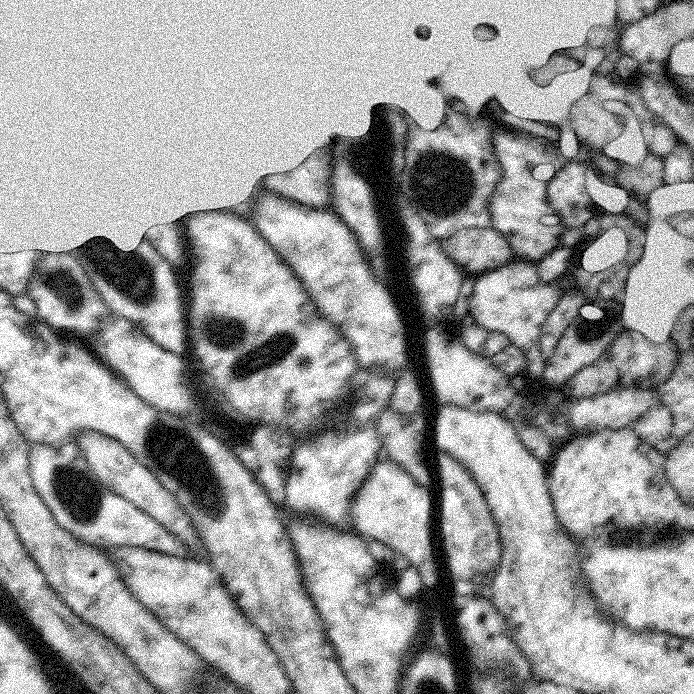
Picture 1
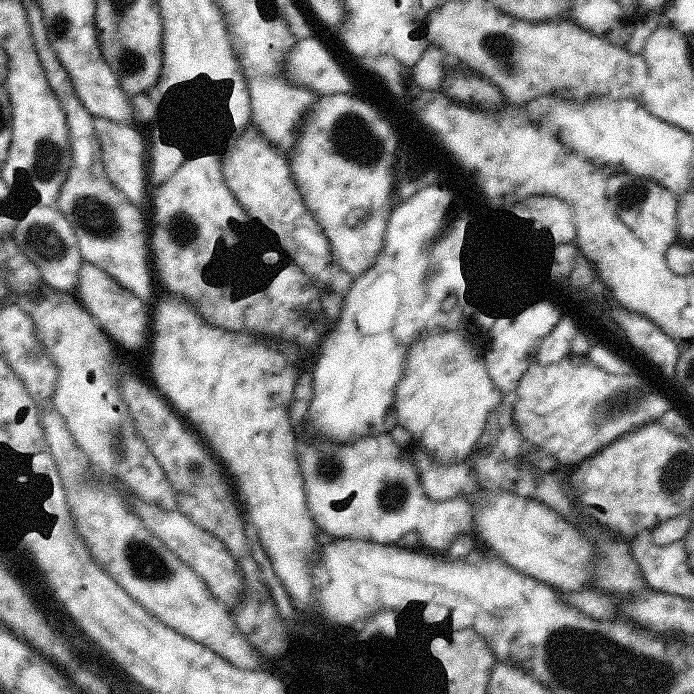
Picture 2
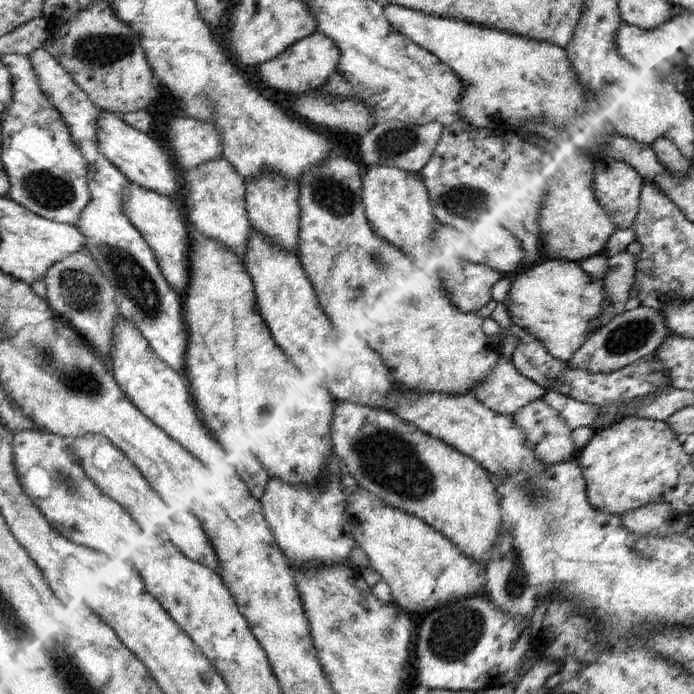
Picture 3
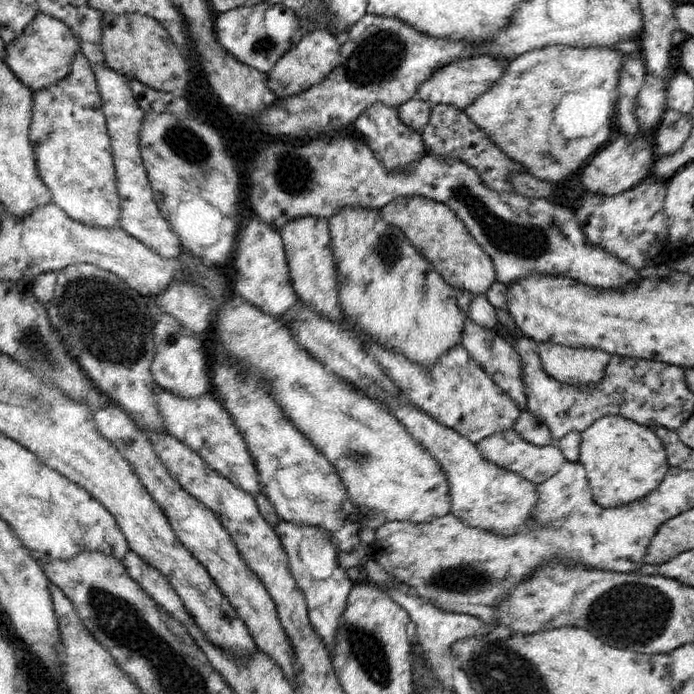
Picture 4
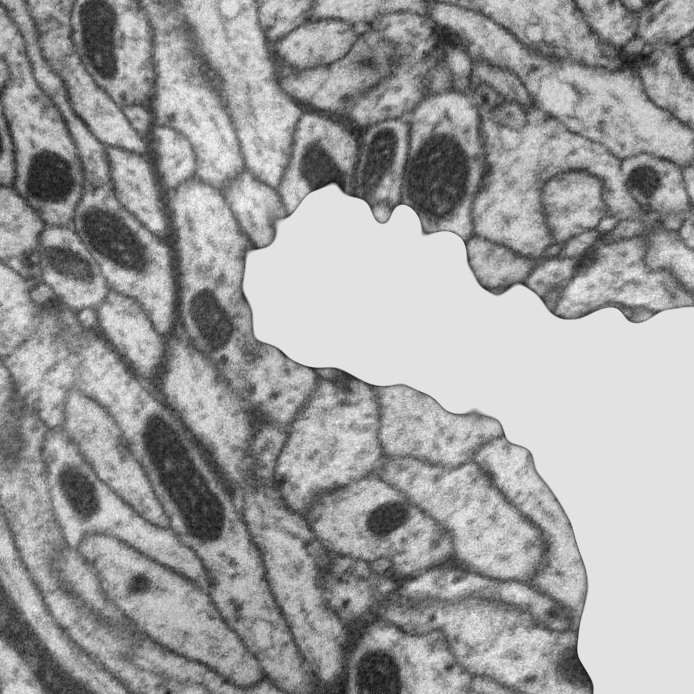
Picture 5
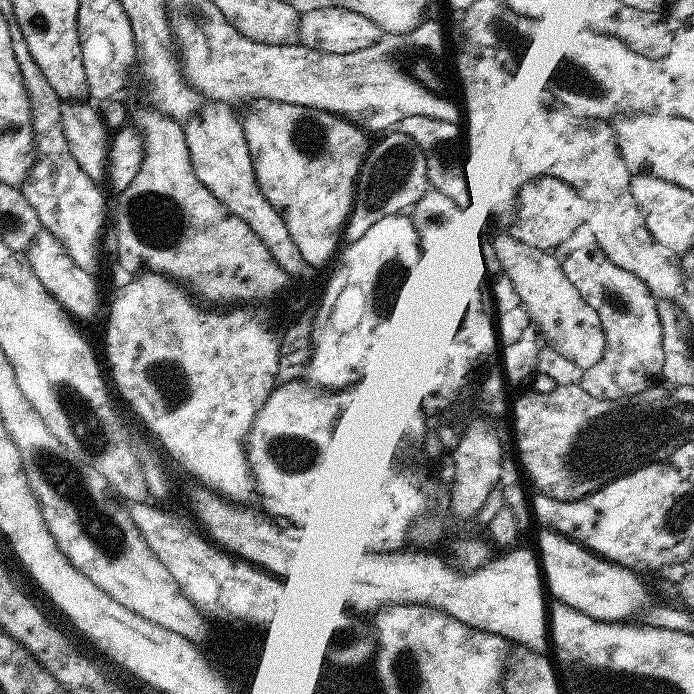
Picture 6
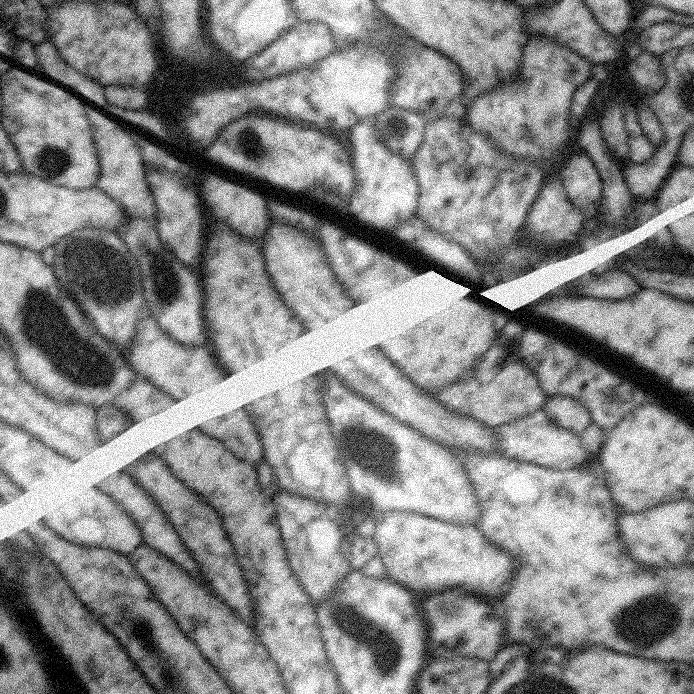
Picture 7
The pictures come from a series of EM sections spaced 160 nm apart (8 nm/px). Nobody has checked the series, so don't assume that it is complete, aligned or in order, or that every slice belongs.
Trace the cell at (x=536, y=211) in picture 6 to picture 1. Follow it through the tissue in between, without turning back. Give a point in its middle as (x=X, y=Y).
(x=574, y=193)

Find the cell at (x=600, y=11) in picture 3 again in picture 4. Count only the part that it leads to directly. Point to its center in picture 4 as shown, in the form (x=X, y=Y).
(x=514, y=114)

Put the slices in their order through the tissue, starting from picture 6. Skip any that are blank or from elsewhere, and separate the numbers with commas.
6, 2, 5, 1, 3, 7, 4

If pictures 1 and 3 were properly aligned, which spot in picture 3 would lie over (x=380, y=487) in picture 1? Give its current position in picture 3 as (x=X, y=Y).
(x=359, y=499)

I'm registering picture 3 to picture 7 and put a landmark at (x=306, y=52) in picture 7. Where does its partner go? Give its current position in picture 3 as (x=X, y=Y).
(x=314, y=66)

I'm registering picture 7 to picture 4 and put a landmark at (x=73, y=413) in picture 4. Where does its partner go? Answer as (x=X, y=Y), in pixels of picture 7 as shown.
(x=78, y=395)

